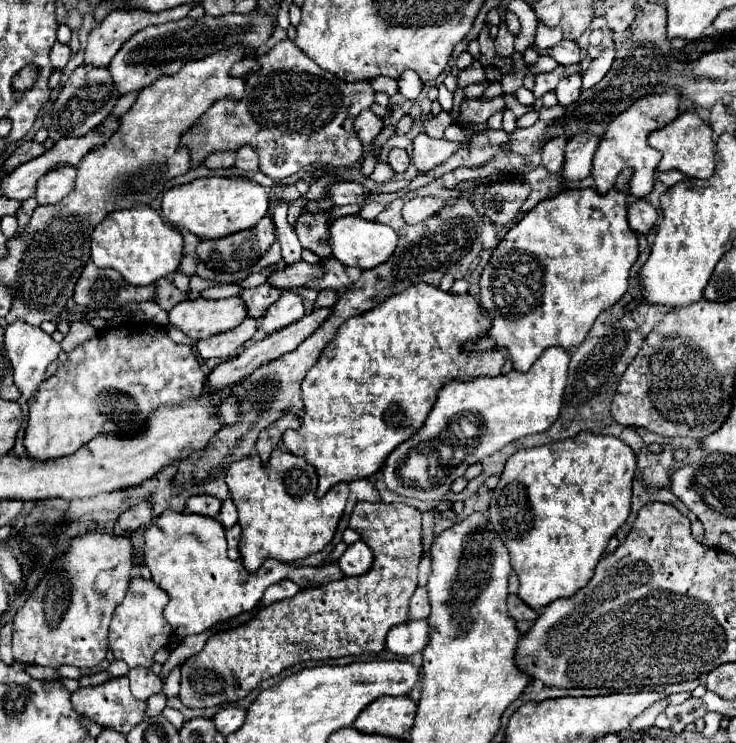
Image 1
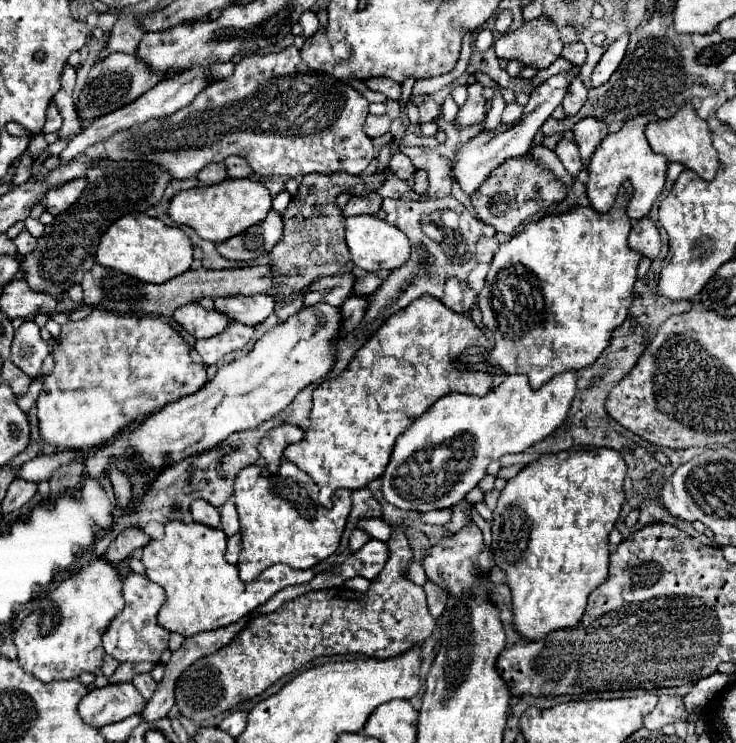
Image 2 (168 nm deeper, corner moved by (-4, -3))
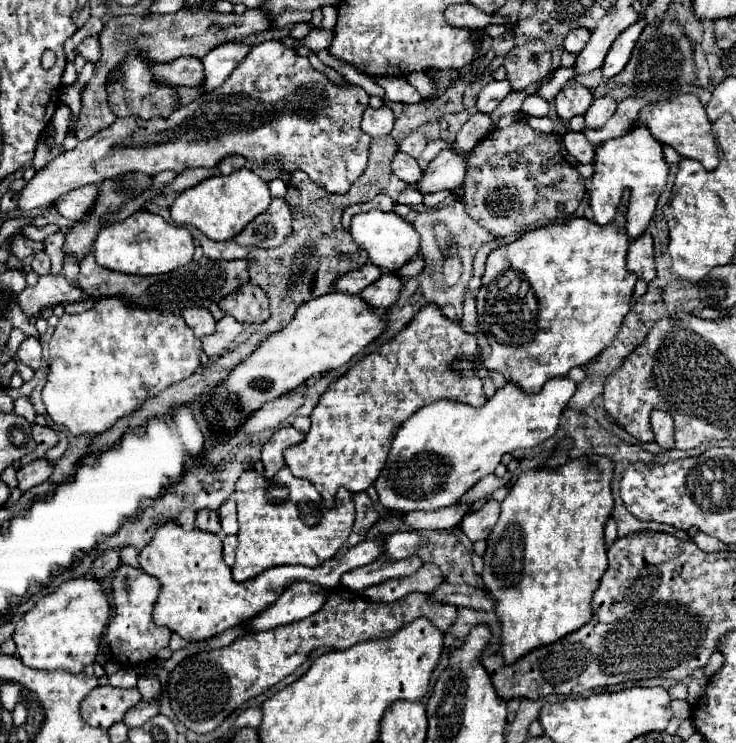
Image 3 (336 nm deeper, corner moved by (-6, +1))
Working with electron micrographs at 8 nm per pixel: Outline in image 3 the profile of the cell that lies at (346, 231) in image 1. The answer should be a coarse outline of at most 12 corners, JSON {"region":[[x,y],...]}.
{"region":[[396,212],[352,218],[350,234],[382,272],[420,250],[420,234]]}

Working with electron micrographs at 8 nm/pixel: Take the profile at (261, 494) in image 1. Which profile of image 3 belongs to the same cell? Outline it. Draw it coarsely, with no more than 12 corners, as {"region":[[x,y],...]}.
{"region":[[284,466],[240,474],[232,576],[330,560],[352,532]]}

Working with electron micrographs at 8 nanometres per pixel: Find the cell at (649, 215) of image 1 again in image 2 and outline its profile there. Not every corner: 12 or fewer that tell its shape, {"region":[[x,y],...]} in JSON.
{"region":[[648,216],[632,222],[628,244],[654,260],[660,234]]}

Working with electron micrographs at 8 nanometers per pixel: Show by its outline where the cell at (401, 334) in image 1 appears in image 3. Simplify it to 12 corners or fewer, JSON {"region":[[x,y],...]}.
{"region":[[428,304],[322,394],[286,466],[332,502],[368,490],[434,400],[478,408],[450,370],[474,334]]}

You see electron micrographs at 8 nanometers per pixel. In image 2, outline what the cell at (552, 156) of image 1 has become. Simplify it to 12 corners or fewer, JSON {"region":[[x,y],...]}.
{"region":[[562,138],[556,146],[570,176],[582,170],[578,146]]}

